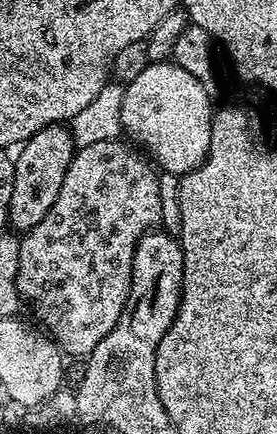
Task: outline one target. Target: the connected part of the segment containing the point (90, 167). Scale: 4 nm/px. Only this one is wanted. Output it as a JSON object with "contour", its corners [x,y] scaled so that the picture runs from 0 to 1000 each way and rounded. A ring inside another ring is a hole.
{"contour":[[[426,320],[289,336],[267,350],[256,376],[242,385],[227,431],[213,431],[213,459],[199,459],[199,468],[184,468],[184,486],[170,486],[166,500],[141,512],[141,523],[126,523],[108,537],[76,546],[61,668],[79,696],[101,710],[108,703],[123,726],[162,747],[155,751],[159,765],[188,779],[224,816],[249,820],[253,813],[264,823],[292,823],[289,827],[318,825],[321,813],[343,809],[343,800],[357,800],[357,790],[372,790],[372,781],[404,763],[415,744],[430,744],[440,721],[451,719],[451,700],[466,687],[466,664],[473,661],[473,615],[480,613],[487,569],[502,560],[502,551],[516,551],[523,537],[563,530],[585,516],[570,406],[570,392],[477,332],[455,329],[448,323]]]}

